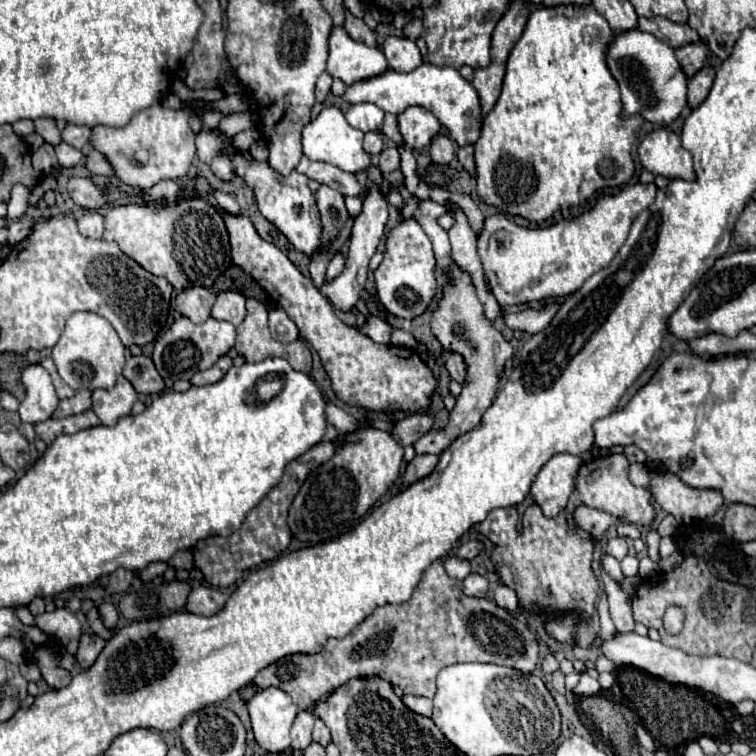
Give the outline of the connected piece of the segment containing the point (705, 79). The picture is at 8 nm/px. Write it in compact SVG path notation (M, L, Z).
M704 66L700 72L696 72L688 82L688 106L696 108L704 98L708 96L714 82L714 70L710 66Z

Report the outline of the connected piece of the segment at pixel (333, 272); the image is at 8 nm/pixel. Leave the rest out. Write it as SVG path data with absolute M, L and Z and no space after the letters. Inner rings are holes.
M338 252L332 260L330 260L330 264L328 264L328 270L326 270L326 278L328 280L332 280L332 278L336 278L340 272L342 272L342 268L344 268L344 256Z

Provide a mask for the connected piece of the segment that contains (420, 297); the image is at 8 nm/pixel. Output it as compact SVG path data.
M410 218L400 222L388 234L388 246L384 252L384 260L374 272L378 300L384 308L396 318L414 318L422 314L436 294L436 278L434 278L434 252L428 236L420 228L420 224Z

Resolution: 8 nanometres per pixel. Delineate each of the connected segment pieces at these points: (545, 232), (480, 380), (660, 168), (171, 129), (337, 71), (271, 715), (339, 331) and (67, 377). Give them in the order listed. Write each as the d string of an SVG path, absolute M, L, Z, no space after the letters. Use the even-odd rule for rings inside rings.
M640 182L632 186L628 184L618 194L604 194L602 198L598 198L594 208L586 210L584 214L566 216L546 228L524 228L510 222L502 214L488 216L484 220L482 232L478 234L478 256L484 266L484 280L488 290L492 292L492 296L500 306L524 306L528 302L564 298L576 292L594 272L606 268L612 262L612 258L626 242L632 222L644 208L648 208L654 202L654 196L656 196L654 184L640 184Z
M450 260L448 276L442 288L440 302L430 318L430 328L436 340L442 344L448 352L458 352L466 362L466 382L462 384L462 392L456 398L456 406L450 412L448 428L436 432L424 434L416 444L416 454L440 454L448 444L454 442L460 434L466 434L476 424L480 424L482 414L492 406L496 398L496 390L500 386L502 374L504 374L504 362L514 354L510 342L494 328L488 318L484 318L484 306L480 306L480 300L476 298L476 288L472 286L472 278L464 274L464 270L456 270L456 262Z
M658 128L650 132L638 146L638 158L642 166L652 172L666 178L682 178L682 180L694 180L692 170L692 156L688 150L680 146L680 138L666 130Z
M190 100L186 108L170 110L162 104L154 104L142 112L138 112L128 126L110 128L110 126L94 126L92 128L92 146L100 154L104 154L114 170L114 176L124 184L136 186L140 190L152 188L156 182L164 178L182 178L188 174L194 158L194 132L190 128L192 116L204 116L212 106L206 100Z
M334 26L328 40L326 72L344 84L354 84L388 70L388 62L380 48L368 48L348 36L344 26Z
M280 688L258 690L248 702L252 730L256 742L266 752L284 752L290 748L290 728L298 714L298 706Z
M224 212L224 222L230 232L232 262L250 274L284 308L298 326L300 336L318 352L332 382L332 390L342 402L378 412L388 412L388 404L392 402L397 402L399 410L404 412L417 411L420 406L429 408L437 381L426 362L420 360L418 352L392 344L376 344L356 328L348 328L340 322L318 288L314 288L312 280L302 276L274 244L258 236L248 216L230 216Z
M76 312L68 318L66 328L52 350L52 360L60 378L74 390L112 388L124 368L124 344L112 324L94 312Z

